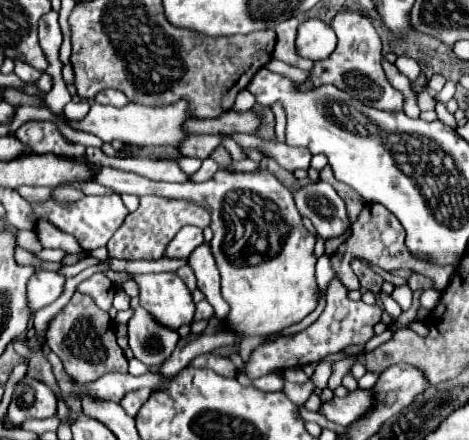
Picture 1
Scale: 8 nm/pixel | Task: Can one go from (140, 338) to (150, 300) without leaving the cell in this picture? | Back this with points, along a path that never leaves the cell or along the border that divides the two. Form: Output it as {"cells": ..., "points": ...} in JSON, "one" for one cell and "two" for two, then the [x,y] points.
{"cells":"two","points":[[139,297],[140,305],[149,314],[151,314],[151,316],[158,323],[162,323],[162,325],[169,328],[169,330],[177,331]]}

